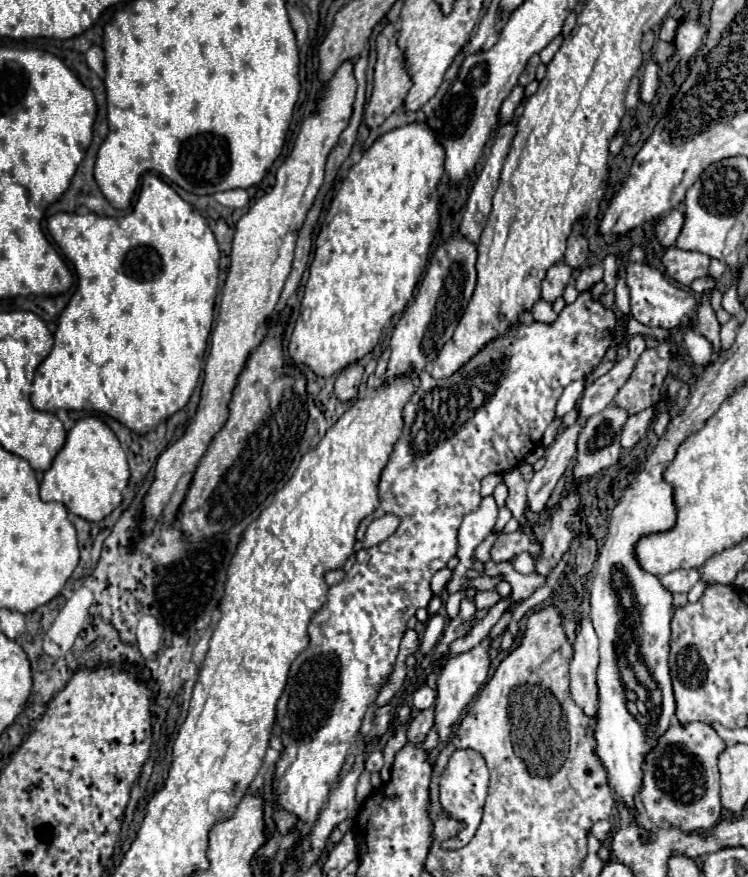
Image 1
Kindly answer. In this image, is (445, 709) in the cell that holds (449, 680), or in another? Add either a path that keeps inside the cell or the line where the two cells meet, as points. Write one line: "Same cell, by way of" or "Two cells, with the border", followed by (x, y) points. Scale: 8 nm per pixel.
Same cell, by way of (446, 695)

